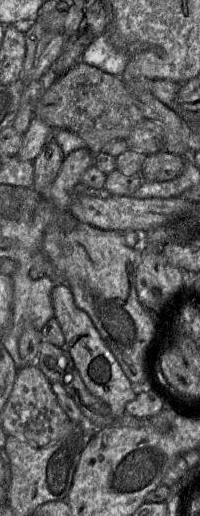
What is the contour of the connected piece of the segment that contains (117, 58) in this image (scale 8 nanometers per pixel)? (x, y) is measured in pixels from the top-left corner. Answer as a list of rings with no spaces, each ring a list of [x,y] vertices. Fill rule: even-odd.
[[[107,32],[95,37],[81,56],[81,62],[117,77],[121,77],[129,59],[111,42]]]

